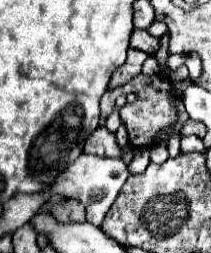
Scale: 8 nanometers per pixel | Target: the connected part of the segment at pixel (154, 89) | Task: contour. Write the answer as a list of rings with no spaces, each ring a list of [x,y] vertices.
[[[137,75],[133,77],[127,85],[123,87],[117,87],[117,89],[109,89],[103,99],[101,99],[101,119],[99,119],[99,127],[105,127],[105,121],[107,117],[113,113],[115,109],[115,99],[119,95],[127,95],[127,93],[135,93],[137,95],[137,103],[140,107],[137,107],[137,113],[132,113],[134,117],[129,117],[129,123],[125,123],[129,136],[129,145],[131,147],[153,147],[155,145],[155,135],[161,131],[161,129],[167,129],[167,127],[173,127],[173,123],[177,121],[177,107],[173,103],[173,97],[175,97],[175,89],[169,81],[169,77],[165,75],[157,75],[157,77],[145,77],[145,75]]]

